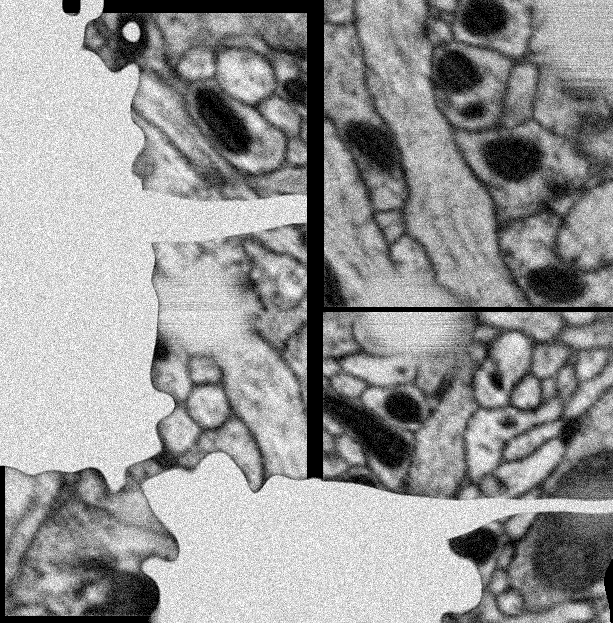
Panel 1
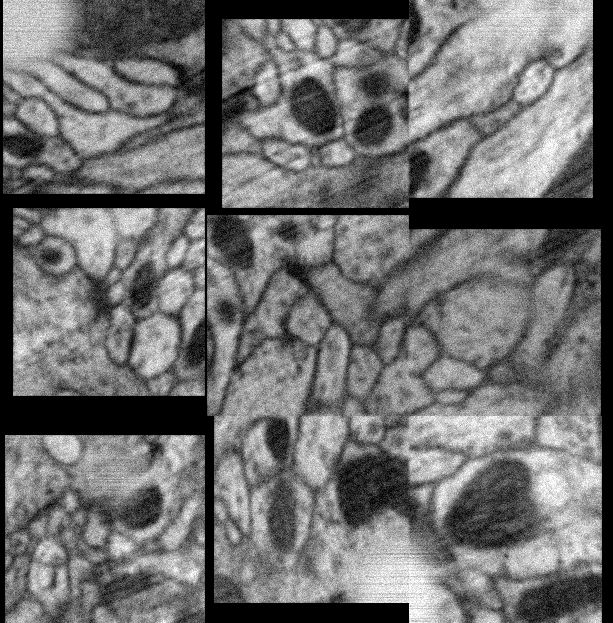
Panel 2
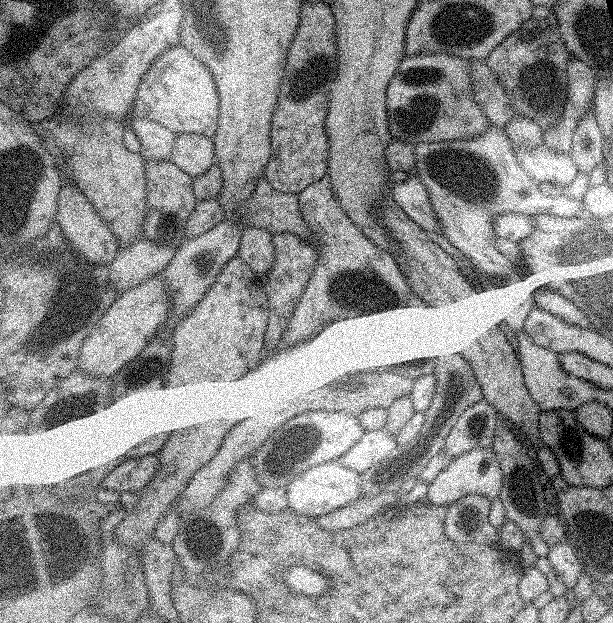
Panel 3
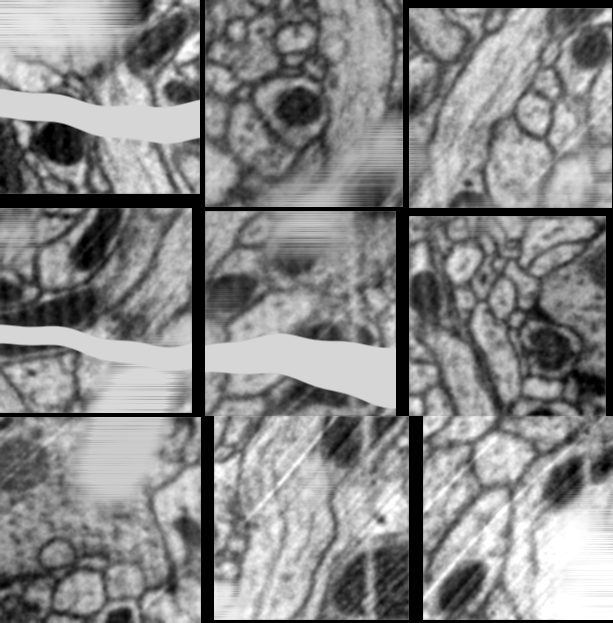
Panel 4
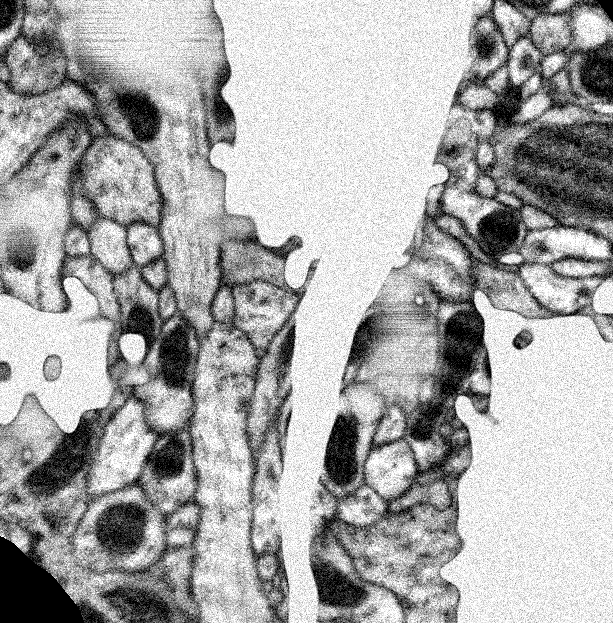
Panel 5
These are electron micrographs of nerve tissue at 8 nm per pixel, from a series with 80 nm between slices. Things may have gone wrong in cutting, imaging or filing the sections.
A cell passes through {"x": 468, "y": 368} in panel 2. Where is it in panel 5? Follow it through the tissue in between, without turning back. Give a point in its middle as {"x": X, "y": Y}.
{"x": 107, "y": 242}

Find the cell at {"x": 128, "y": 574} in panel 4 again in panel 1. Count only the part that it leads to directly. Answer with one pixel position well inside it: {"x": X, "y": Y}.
{"x": 198, "y": 63}

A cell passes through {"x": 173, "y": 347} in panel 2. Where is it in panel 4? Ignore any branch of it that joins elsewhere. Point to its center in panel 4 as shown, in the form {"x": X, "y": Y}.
{"x": 80, "y": 593}

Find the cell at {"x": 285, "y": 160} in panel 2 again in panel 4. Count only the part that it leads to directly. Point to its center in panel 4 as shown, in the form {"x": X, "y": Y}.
{"x": 293, "y": 38}

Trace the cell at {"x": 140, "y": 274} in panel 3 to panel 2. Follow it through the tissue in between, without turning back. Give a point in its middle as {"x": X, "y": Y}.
{"x": 367, "y": 424}

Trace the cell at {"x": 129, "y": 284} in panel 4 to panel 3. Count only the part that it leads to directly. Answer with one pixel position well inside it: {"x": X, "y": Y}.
{"x": 353, "y": 268}

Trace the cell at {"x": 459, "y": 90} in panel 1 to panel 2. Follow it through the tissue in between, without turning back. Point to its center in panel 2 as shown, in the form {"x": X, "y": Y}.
{"x": 383, "y": 107}

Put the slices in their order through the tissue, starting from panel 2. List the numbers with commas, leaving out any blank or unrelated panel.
2, 3, 1, 5, 4

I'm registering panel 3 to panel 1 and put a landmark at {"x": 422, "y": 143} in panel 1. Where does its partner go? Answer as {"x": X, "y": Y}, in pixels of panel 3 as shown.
{"x": 365, "y": 56}

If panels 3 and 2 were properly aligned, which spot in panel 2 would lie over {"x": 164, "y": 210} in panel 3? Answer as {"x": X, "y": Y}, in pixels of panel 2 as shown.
{"x": 386, "y": 402}

